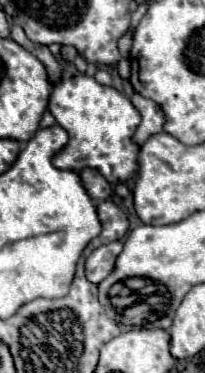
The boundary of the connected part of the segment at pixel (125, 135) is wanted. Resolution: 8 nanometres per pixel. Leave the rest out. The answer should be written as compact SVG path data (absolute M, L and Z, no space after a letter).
M84 74L62 78L50 94L48 110L70 136L68 144L54 156L54 166L74 172L96 168L110 184L126 182L136 174L140 146L132 142L132 134L140 122L140 114L116 88L102 86Z

